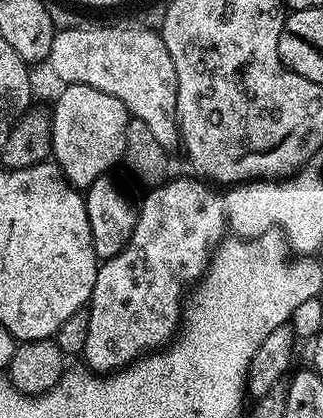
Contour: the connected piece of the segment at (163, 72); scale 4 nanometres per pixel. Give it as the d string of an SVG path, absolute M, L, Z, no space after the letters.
M88 26L85 30L73 28L59 31L50 48L48 62L52 70L61 78L61 83L80 82L83 86L93 86L118 100L127 108L129 115L146 124L150 132L158 139L158 144L169 148L181 141L180 128L176 112L176 73L174 60L170 60L170 52L166 52L166 44L155 30L127 30L124 26Z

